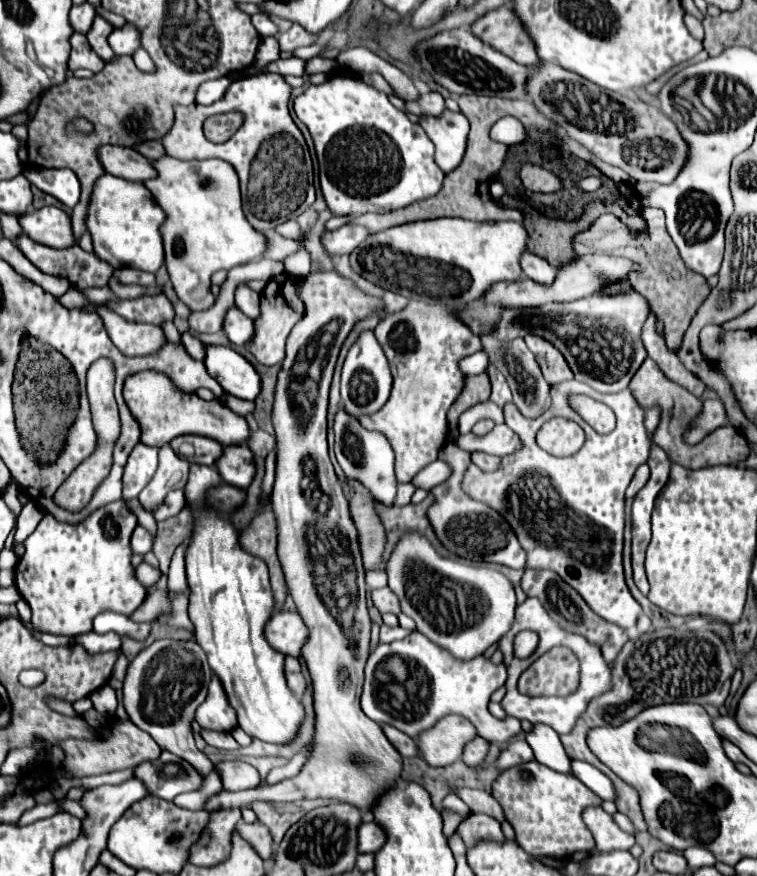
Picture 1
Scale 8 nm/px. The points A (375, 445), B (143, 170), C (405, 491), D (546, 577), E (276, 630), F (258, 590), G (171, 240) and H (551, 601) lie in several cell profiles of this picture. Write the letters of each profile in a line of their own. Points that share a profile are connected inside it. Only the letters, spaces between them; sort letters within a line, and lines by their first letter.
A
B
C
D H
E
F
G

